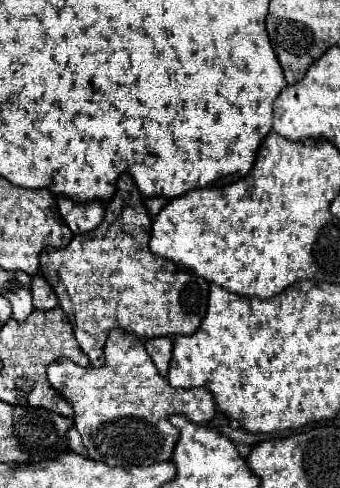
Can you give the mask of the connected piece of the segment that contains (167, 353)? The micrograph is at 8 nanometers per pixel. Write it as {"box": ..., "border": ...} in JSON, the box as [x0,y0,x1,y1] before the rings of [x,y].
{"box":[144,338,172,376],"border":[[[150,338],[144,342],[154,366],[158,368],[160,376],[168,374],[168,364],[172,358],[172,338]]]}

